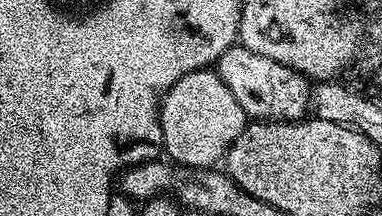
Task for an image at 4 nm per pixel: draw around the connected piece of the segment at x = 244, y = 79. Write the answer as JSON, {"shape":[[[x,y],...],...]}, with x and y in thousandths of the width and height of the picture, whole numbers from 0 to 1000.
{"shape":[[[620,204],[581,241],[581,259],[560,296],[560,319],[581,389],[592,389],[602,426],[613,426],[613,463],[634,481],[652,551],[783,565],[809,523],[819,384],[798,343],[780,338],[770,315],[728,296],[728,278],[675,259],[675,241],[654,241],[654,222]]]}

